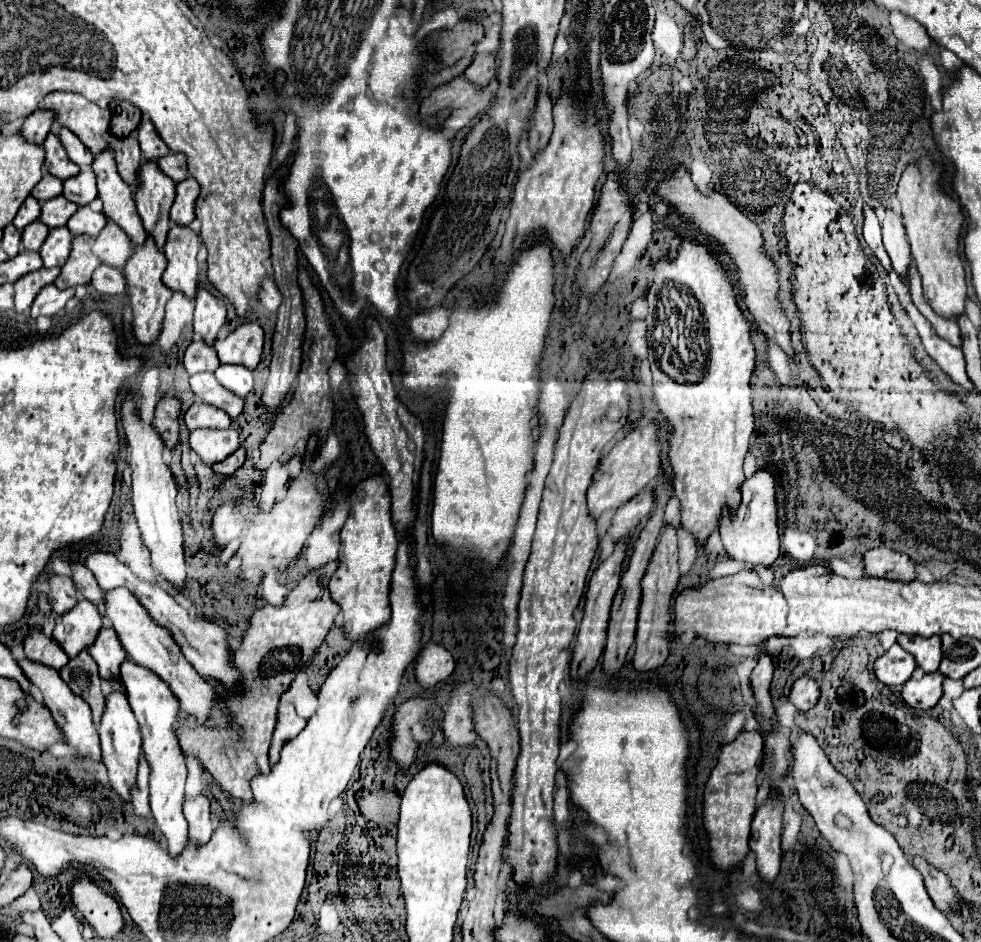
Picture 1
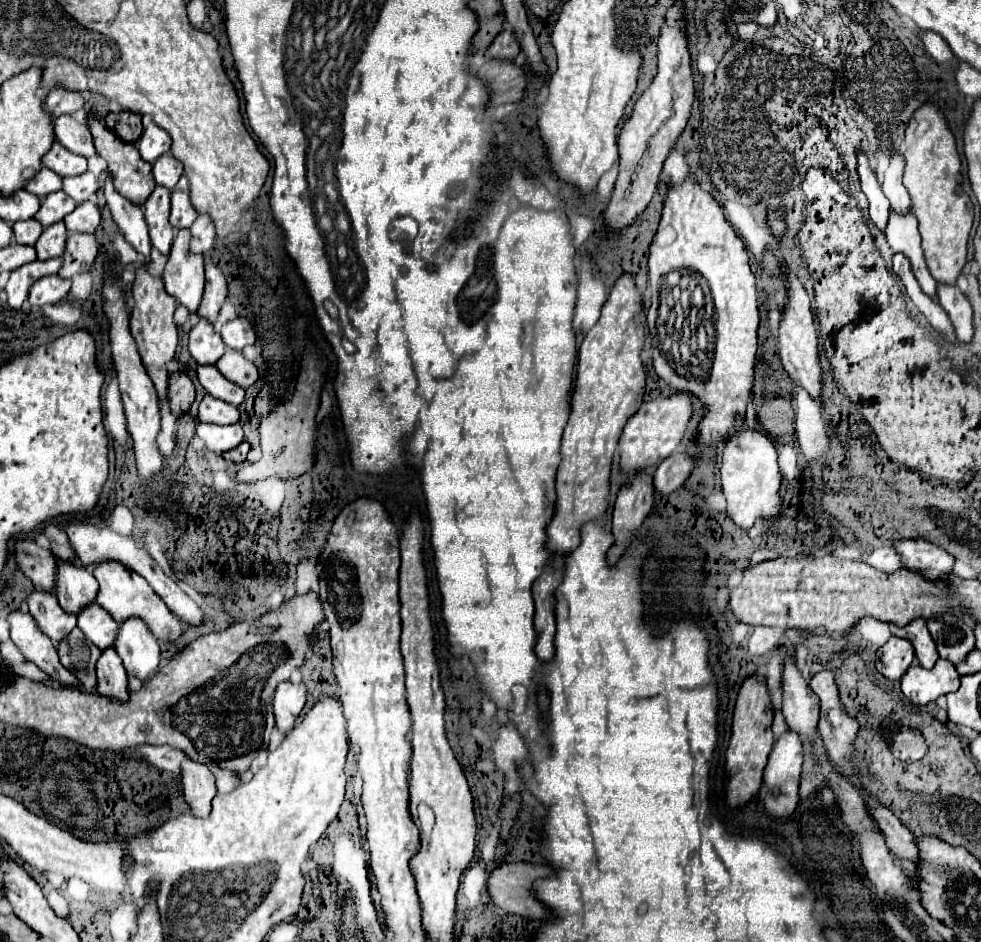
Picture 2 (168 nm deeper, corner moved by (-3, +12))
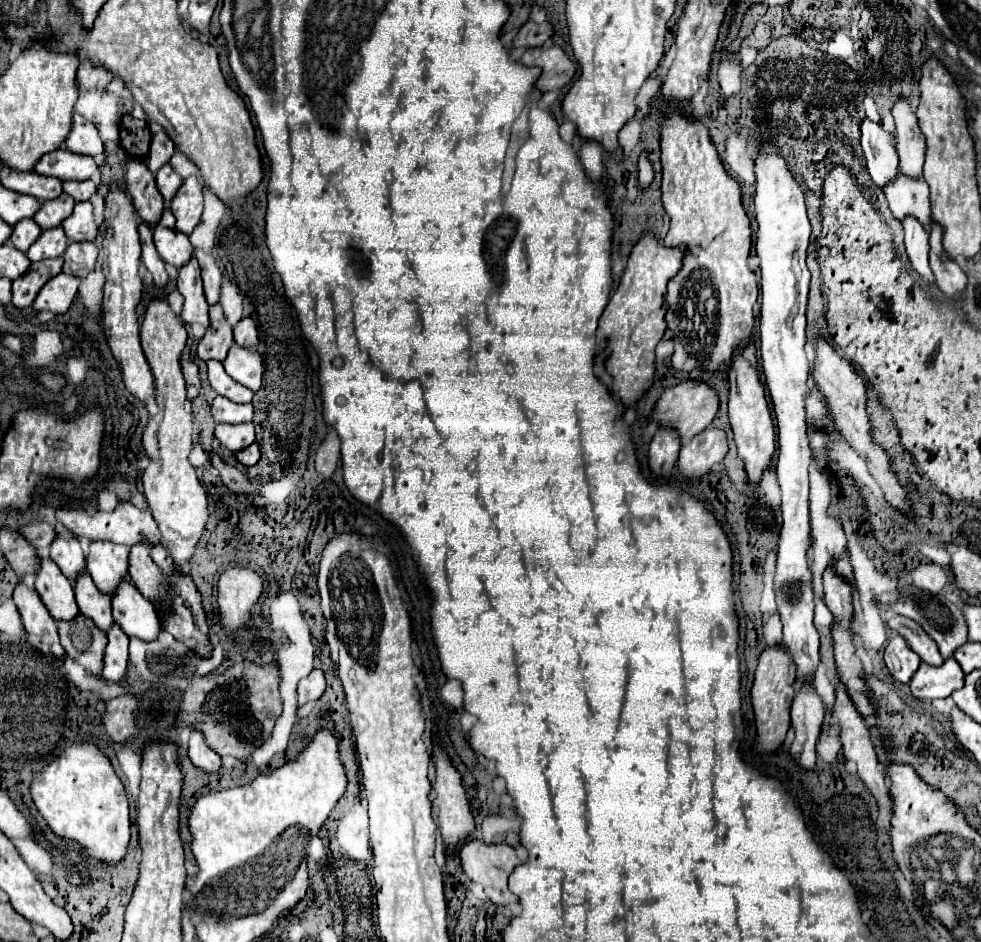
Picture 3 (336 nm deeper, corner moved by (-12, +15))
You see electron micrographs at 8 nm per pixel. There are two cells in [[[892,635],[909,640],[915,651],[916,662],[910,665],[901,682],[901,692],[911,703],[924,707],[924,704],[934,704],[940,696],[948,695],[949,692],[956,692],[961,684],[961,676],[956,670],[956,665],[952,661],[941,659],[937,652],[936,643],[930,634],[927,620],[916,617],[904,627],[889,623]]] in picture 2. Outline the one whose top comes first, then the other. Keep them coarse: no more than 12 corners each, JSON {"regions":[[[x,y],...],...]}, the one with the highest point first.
{"regions":[[[926,619],[904,627],[889,623],[892,635],[909,640],[916,662],[934,667],[941,659]],[[952,661],[930,669],[914,662],[899,681],[904,697],[924,707],[956,692]]]}

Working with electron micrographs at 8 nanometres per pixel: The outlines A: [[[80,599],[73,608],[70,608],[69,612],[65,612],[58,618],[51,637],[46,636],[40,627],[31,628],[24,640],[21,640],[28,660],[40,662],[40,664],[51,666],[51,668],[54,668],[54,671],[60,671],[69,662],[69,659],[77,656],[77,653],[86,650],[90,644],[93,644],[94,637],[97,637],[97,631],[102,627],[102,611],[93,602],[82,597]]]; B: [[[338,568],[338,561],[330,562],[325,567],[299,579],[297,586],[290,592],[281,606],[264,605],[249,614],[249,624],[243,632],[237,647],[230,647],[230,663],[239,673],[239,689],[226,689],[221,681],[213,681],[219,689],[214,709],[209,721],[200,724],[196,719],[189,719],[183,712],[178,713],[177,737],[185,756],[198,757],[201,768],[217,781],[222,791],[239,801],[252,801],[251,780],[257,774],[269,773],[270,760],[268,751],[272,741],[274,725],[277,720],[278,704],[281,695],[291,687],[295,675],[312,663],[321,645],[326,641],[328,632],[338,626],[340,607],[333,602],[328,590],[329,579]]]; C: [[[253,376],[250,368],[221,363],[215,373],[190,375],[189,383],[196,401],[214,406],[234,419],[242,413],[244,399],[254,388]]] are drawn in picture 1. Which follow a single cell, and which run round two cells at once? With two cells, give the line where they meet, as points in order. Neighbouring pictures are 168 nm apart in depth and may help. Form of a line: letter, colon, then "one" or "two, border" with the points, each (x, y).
A: two, border (51, 637), (58, 642), (70, 658)
B: one
C: two, border (214, 373), (216, 379), (223, 386), (243, 399)

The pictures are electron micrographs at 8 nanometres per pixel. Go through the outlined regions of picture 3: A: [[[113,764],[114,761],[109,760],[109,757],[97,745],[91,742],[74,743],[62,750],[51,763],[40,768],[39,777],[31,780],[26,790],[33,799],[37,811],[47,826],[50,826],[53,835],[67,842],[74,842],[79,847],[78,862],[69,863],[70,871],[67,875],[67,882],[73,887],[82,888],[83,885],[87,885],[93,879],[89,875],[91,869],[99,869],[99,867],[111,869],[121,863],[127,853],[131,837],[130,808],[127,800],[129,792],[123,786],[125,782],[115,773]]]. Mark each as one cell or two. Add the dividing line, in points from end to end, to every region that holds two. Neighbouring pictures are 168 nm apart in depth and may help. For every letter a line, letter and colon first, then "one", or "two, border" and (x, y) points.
A: one

